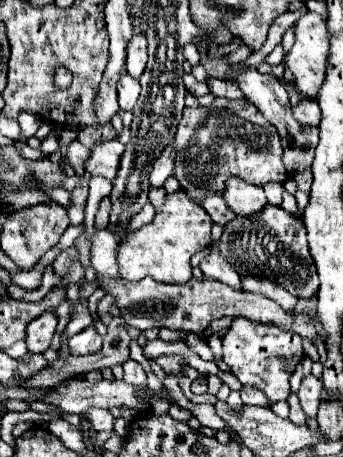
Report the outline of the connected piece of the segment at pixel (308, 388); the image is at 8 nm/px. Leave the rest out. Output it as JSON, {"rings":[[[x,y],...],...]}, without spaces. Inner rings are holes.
{"rings":[[[307,376],[299,390],[297,390],[297,396],[299,396],[299,402],[303,406],[303,412],[307,414],[307,418],[315,418],[317,416],[317,408],[323,400],[321,396],[321,380],[315,378],[315,376]]]}

